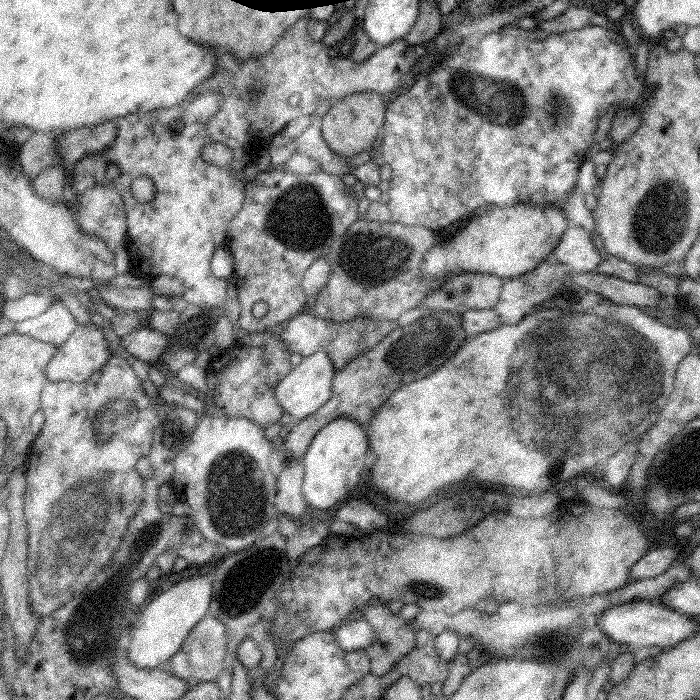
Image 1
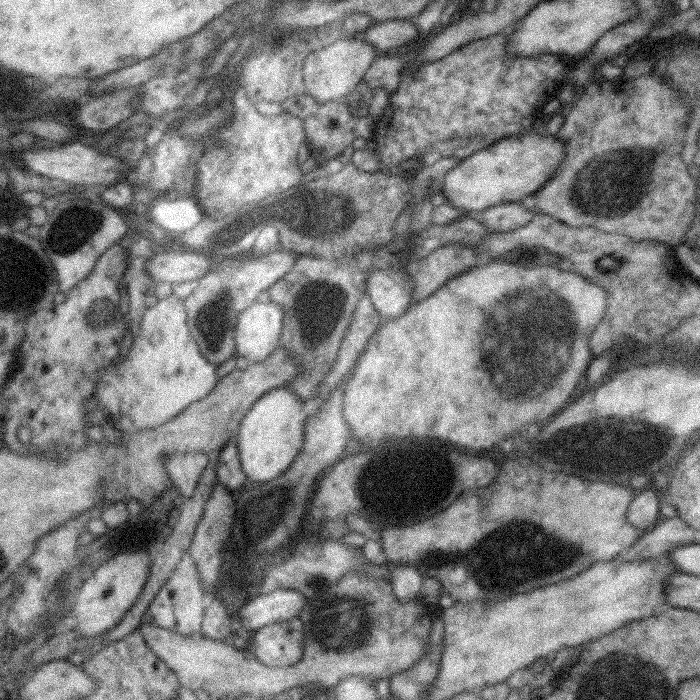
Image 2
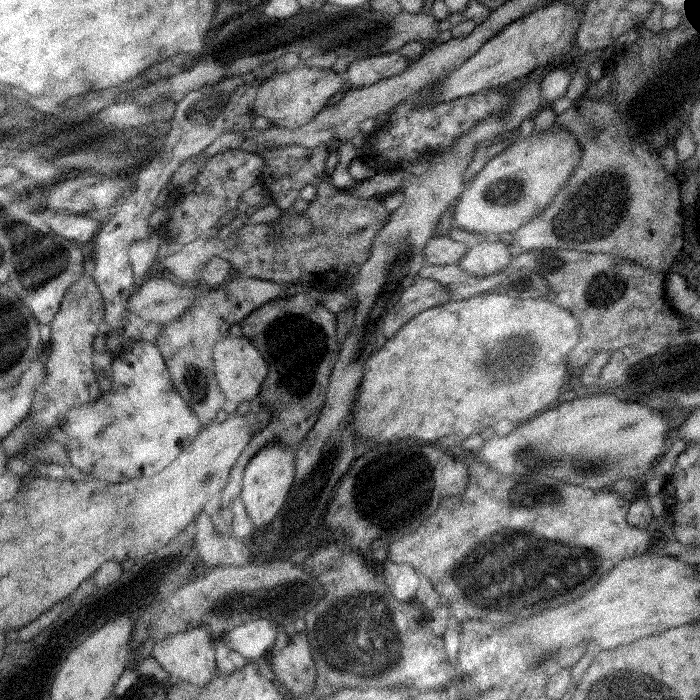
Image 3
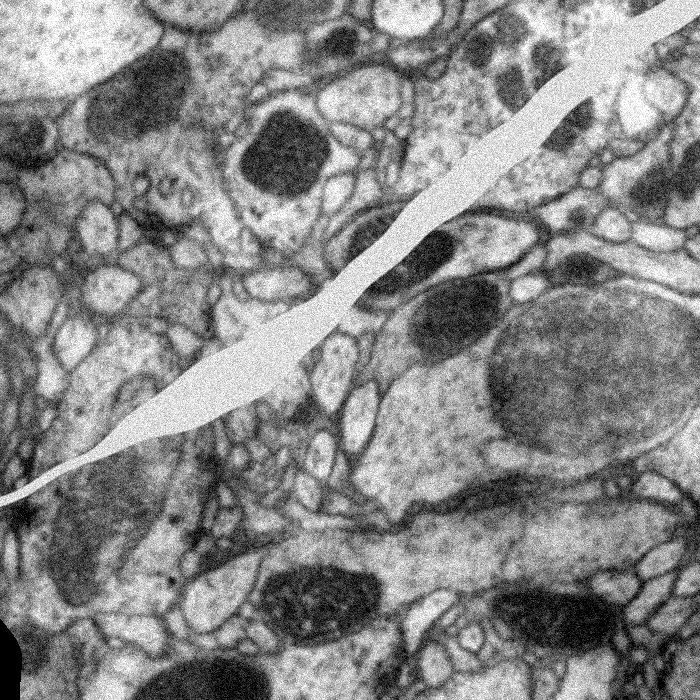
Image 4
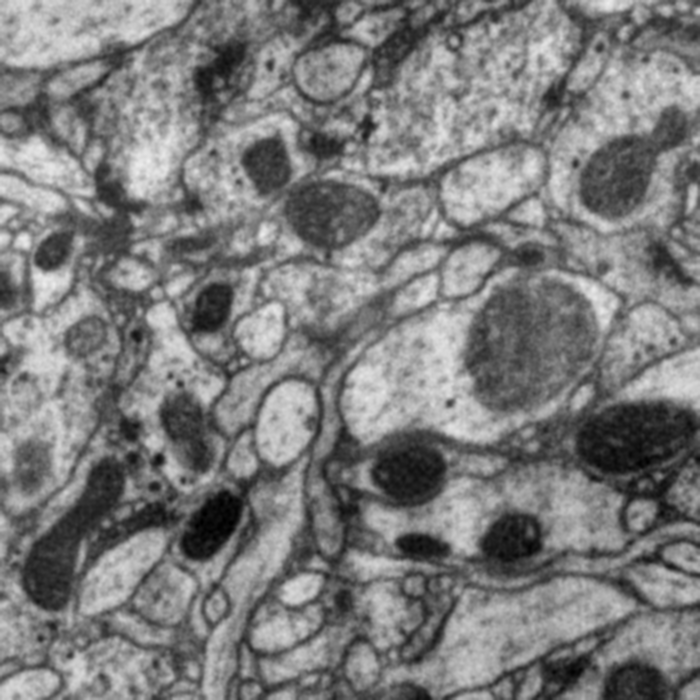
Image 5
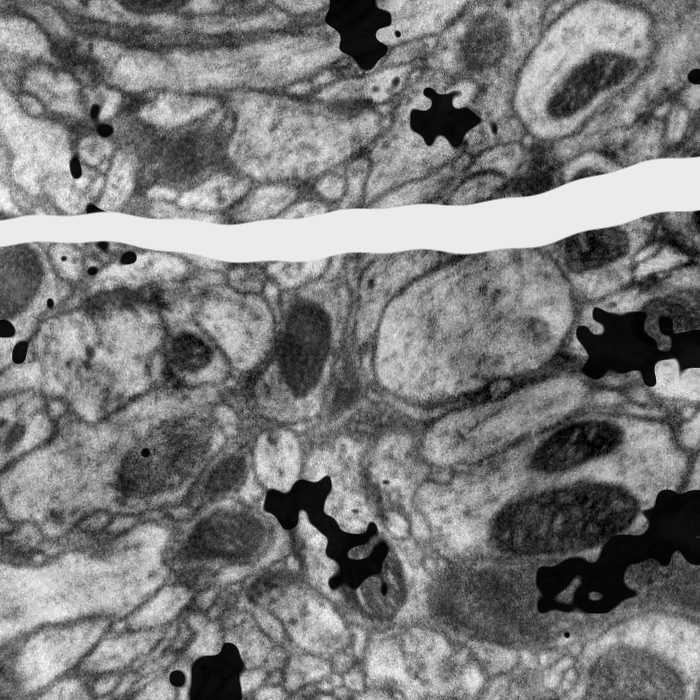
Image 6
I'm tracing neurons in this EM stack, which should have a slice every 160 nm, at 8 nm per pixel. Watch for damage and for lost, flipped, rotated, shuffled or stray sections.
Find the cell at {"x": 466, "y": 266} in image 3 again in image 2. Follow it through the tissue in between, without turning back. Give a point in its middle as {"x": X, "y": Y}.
{"x": 506, "y": 218}

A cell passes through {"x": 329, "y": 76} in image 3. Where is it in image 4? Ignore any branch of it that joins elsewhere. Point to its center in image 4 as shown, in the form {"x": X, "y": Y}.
{"x": 362, "y": 100}

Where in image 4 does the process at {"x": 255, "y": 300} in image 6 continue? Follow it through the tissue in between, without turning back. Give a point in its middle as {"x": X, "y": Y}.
{"x": 331, "y": 381}

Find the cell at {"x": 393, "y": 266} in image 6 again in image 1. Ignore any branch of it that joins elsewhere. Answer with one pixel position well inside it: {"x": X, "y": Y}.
{"x": 519, "y": 294}

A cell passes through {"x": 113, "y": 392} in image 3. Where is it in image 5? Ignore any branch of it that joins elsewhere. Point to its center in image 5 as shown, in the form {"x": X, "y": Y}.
{"x": 169, "y": 405}

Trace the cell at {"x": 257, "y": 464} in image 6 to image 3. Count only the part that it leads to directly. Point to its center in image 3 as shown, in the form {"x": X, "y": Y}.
{"x": 268, "y": 480}

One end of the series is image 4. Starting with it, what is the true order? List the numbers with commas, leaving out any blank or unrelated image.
4, 1, 5, 2, 3, 6

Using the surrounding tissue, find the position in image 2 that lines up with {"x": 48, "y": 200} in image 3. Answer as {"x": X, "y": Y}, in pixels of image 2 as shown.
{"x": 79, "y": 167}

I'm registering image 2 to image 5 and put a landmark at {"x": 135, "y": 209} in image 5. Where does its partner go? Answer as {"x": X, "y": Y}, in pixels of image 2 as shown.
{"x": 146, "y": 209}

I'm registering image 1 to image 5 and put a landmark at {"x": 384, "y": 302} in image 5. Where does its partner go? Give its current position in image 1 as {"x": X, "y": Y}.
{"x": 425, "y": 341}

